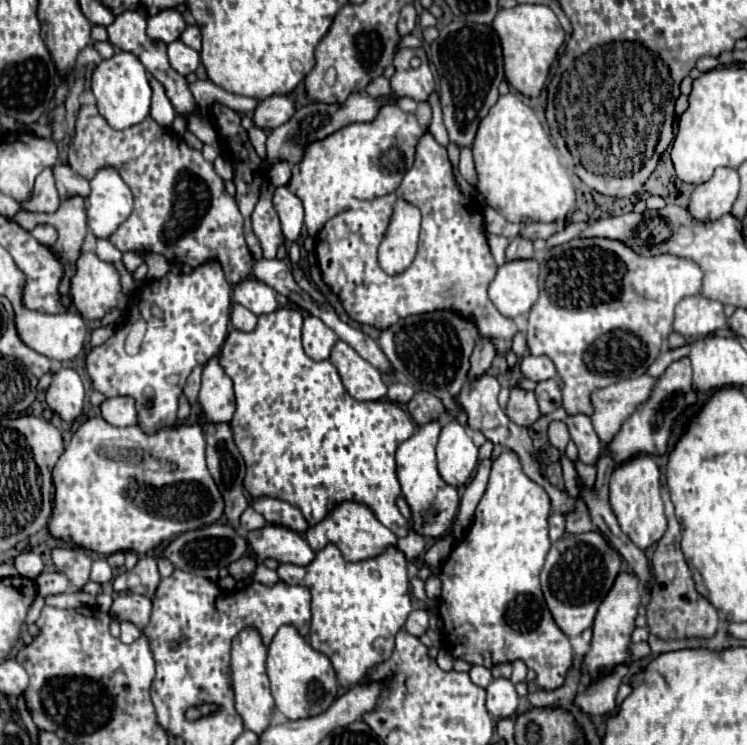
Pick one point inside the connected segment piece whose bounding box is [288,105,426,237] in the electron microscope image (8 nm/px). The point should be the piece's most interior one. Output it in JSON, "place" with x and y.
{"place":[364,160]}

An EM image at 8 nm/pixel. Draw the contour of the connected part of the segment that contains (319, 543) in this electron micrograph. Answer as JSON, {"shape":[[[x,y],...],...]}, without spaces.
{"shape":[[[342,503],[342,505],[338,505],[336,509],[332,509],[332,513],[324,521],[320,521],[314,527],[310,527],[304,533],[304,537],[306,537],[308,545],[314,551],[322,549],[326,543],[338,545],[338,549],[342,551],[344,559],[352,561],[352,563],[376,557],[382,551],[386,551],[388,547],[396,547],[396,541],[398,541],[396,535],[388,527],[384,527],[366,505],[358,505],[358,503]]]}

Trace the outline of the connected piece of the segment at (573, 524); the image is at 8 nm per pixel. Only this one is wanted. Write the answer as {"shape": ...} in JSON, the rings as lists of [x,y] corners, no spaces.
{"shape":[[[578,497],[574,511],[566,513],[566,531],[568,533],[586,533],[586,531],[594,531],[594,529],[596,529],[596,525],[590,519],[590,511],[588,511],[586,503]]]}

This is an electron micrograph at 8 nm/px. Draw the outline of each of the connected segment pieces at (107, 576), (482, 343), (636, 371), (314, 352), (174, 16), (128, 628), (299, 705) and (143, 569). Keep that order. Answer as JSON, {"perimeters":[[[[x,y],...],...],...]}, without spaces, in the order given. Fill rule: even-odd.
{"perimeters":[[[[100,557],[100,559],[96,559],[96,561],[92,563],[90,579],[92,579],[92,581],[96,581],[96,583],[100,583],[100,585],[104,585],[104,583],[108,583],[108,581],[112,581],[112,579],[114,579],[112,567],[106,563],[106,559],[104,559],[104,557]]],[[[478,339],[476,347],[470,355],[470,371],[468,371],[468,381],[478,379],[480,375],[484,375],[490,369],[492,359],[496,357],[496,349],[488,339]]],[[[572,239],[564,245],[552,247],[546,251],[542,263],[540,263],[540,299],[532,305],[530,315],[528,315],[528,329],[526,329],[526,339],[528,339],[528,349],[532,355],[546,355],[552,359],[556,373],[564,385],[564,401],[562,407],[566,409],[568,415],[578,415],[584,413],[588,417],[592,417],[594,407],[592,407],[592,399],[590,395],[596,389],[604,389],[608,385],[614,385],[618,381],[626,381],[626,379],[636,379],[640,375],[644,375],[648,371],[648,367],[656,361],[662,341],[672,333],[672,323],[674,323],[674,307],[678,301],[682,301],[684,297],[696,295],[698,293],[698,285],[702,283],[702,271],[698,269],[698,265],[694,265],[694,261],[686,261],[682,257],[670,257],[670,255],[662,255],[662,257],[638,257],[628,245],[622,245],[620,241],[610,241],[610,239]]],[[[314,315],[304,317],[302,345],[304,345],[304,351],[308,357],[312,357],[316,361],[328,359],[336,341],[338,341],[338,335],[330,327],[326,327],[322,323],[322,319],[318,319]]],[[[164,9],[162,13],[148,19],[148,35],[164,43],[172,43],[180,39],[184,29],[186,29],[186,23],[176,9]]],[[[122,623],[122,635],[120,635],[120,639],[124,641],[124,643],[132,643],[132,641],[136,641],[138,637],[140,637],[140,629],[136,627],[136,625],[132,625],[132,623]]],[[[282,625],[274,635],[268,647],[266,673],[270,679],[270,691],[276,701],[276,709],[284,713],[288,719],[324,713],[332,705],[338,691],[336,673],[330,659],[324,653],[312,649],[294,625]]],[[[142,557],[132,571],[124,571],[122,577],[116,577],[112,581],[116,591],[132,591],[148,599],[154,599],[158,583],[160,583],[160,575],[156,561],[152,557]]]]}

